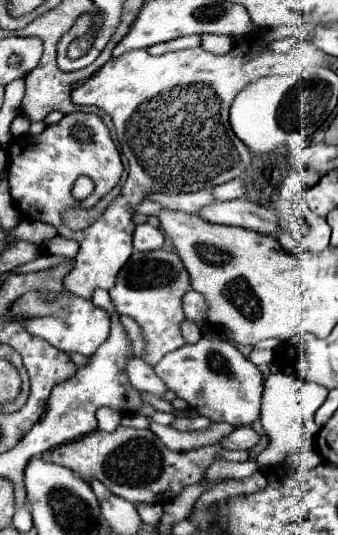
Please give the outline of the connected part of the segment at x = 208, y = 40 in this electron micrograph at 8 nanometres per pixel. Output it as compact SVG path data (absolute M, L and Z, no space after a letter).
M203 34L203 48L207 48L211 54L227 54L227 50L233 48L233 40L227 36L213 36L213 34Z

